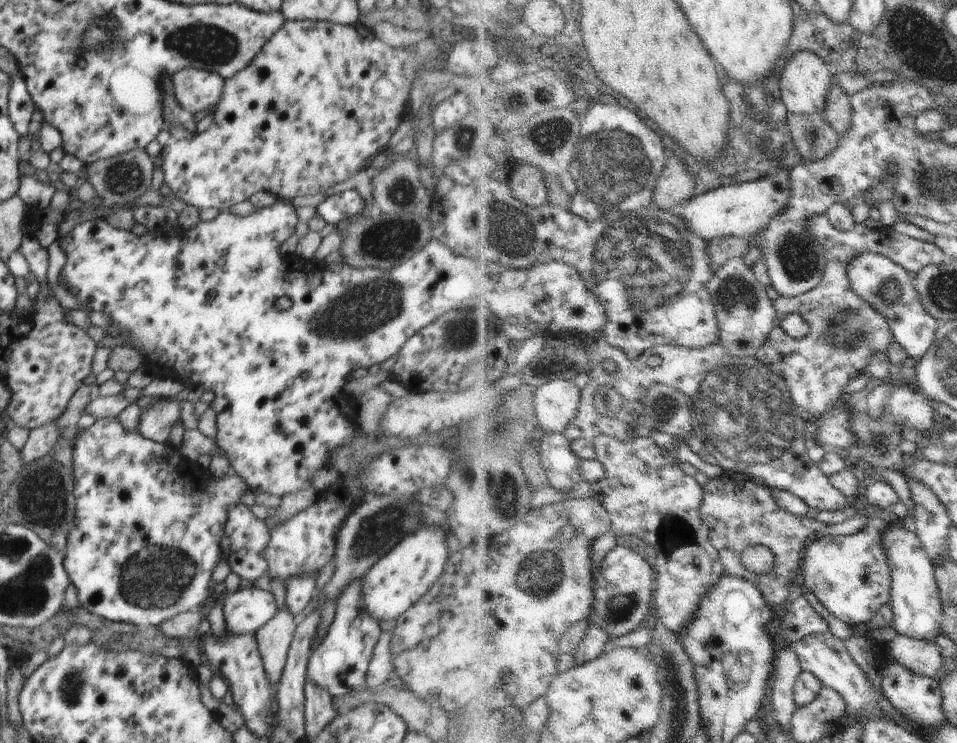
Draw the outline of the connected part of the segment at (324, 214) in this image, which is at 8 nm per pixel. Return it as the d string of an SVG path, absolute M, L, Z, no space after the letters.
M350 187L344 192L327 197L317 206L317 214L327 223L338 224L344 218L360 216L364 210L364 199Z

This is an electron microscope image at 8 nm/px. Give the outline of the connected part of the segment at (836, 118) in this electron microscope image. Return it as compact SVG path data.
M835 82L827 96L824 116L844 136L852 128L854 113L852 96Z

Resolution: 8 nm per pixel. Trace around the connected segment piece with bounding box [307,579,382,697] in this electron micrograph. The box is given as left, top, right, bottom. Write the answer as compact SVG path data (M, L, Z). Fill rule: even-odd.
M352 579L344 585L335 604L333 622L307 662L307 679L327 690L332 697L367 687L365 676L382 631L379 622L364 610L362 580Z

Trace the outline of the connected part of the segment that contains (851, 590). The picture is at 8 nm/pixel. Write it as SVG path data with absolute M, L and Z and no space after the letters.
M870 518L867 527L859 533L819 537L806 550L805 586L846 624L868 624L893 599L894 577L883 546L883 534L890 527L886 520Z

